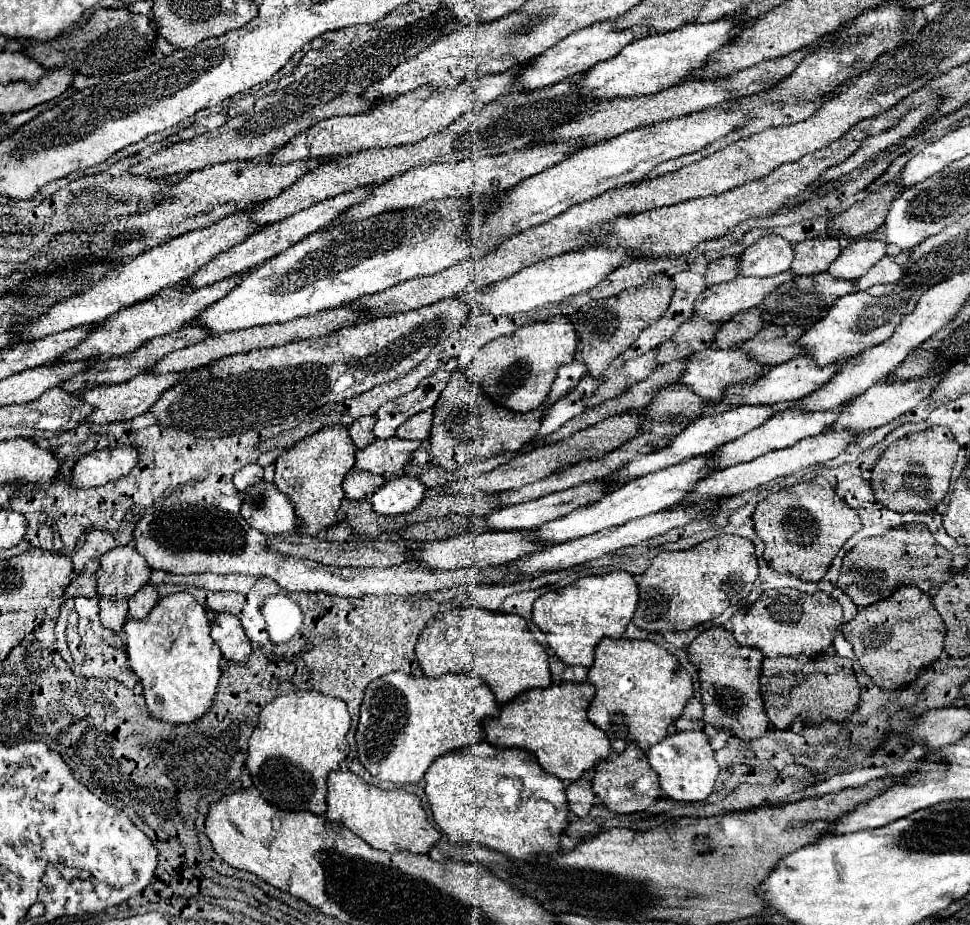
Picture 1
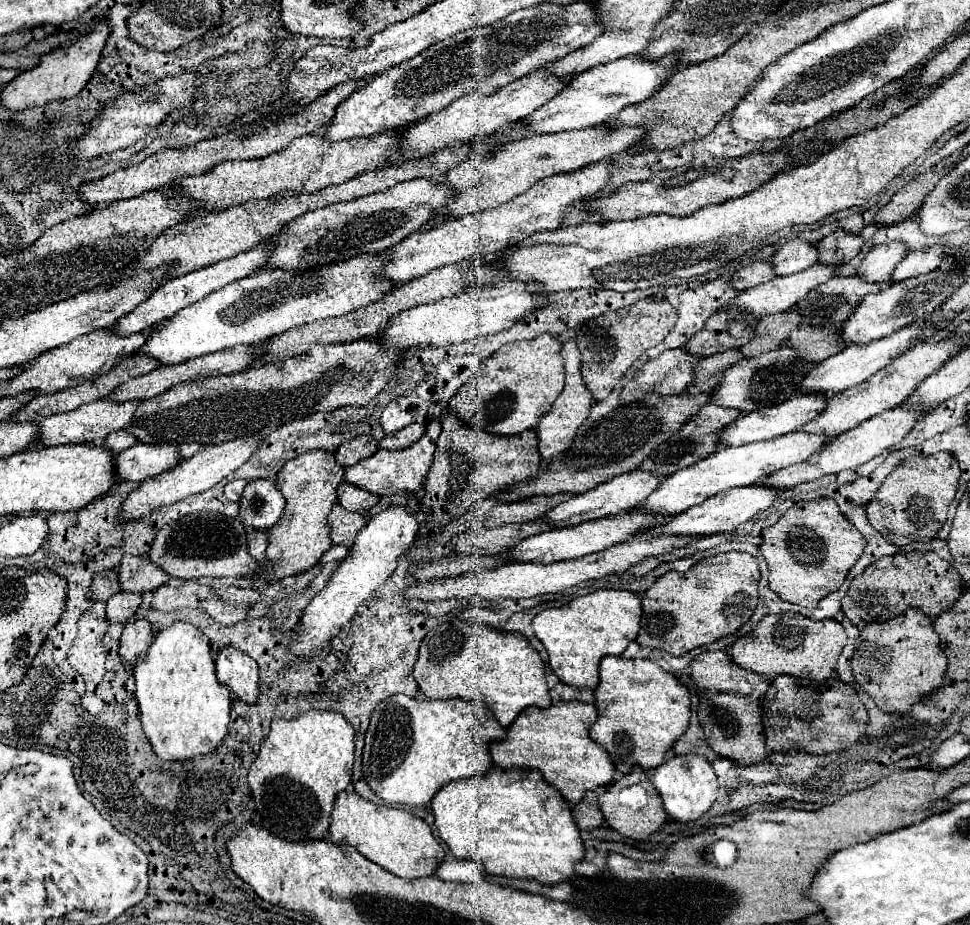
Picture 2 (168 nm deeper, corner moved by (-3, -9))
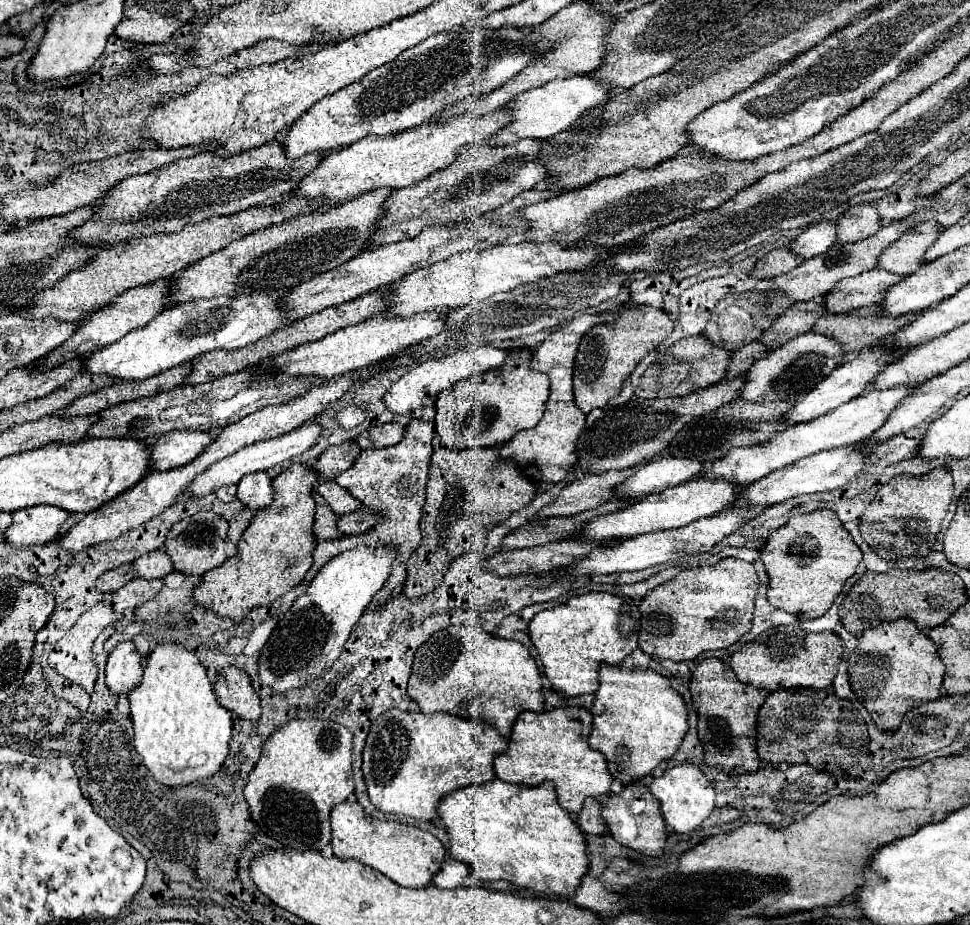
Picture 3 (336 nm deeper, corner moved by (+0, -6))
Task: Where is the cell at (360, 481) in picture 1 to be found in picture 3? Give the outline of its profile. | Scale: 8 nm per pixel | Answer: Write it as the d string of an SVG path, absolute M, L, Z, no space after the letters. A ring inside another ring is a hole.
M332 480L330 482L318 482L316 492L322 494L322 498L328 502L328 506L334 510L336 516L350 514L350 512L360 508L360 502L356 498L352 498L342 486L338 486Z

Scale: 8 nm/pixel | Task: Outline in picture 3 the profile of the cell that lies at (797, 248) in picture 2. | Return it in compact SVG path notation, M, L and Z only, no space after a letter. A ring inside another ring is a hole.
M818 222L818 224L812 224L808 226L796 240L796 244L792 246L794 254L798 254L802 260L808 260L808 258L814 258L822 252L826 252L834 240L836 240L836 222Z

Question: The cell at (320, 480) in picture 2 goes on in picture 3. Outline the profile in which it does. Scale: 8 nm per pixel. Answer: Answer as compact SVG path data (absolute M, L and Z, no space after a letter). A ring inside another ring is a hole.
M292 464L278 474L272 480L272 504L254 514L238 542L238 554L202 576L202 582L192 592L192 602L238 624L250 610L270 606L276 598L298 586L312 566L312 552L316 546L316 538L310 534L314 522L314 500L310 494L316 482L318 474L304 464Z

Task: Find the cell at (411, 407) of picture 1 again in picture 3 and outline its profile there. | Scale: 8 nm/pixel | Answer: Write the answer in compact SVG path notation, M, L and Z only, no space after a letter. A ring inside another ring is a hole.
M472 346L464 352L458 352L454 356L442 356L442 358L432 358L426 360L422 364L418 364L416 368L412 368L408 374L404 374L398 382L392 384L392 388L386 392L386 406L390 406L390 410L394 414L412 414L414 418L422 418L422 408L424 406L434 406L436 396L450 388L454 382L458 380L466 380L470 376L482 376L490 370L496 370L504 364L508 350L500 350L494 346Z

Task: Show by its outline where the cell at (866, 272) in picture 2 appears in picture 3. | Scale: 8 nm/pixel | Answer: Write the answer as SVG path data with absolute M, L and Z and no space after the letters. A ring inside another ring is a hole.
M926 220L922 226L916 226L910 234L904 234L898 242L894 242L886 254L882 254L880 268L894 274L912 274L924 264L926 250L938 240L940 234L942 228L936 220Z

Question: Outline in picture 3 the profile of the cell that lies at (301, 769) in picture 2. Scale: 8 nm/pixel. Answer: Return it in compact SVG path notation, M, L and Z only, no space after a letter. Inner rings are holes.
M292 720L266 740L262 756L248 776L244 796L250 818L262 832L292 850L322 850L330 844L330 812L336 804L346 802L354 792L352 776L352 734L332 720Z

